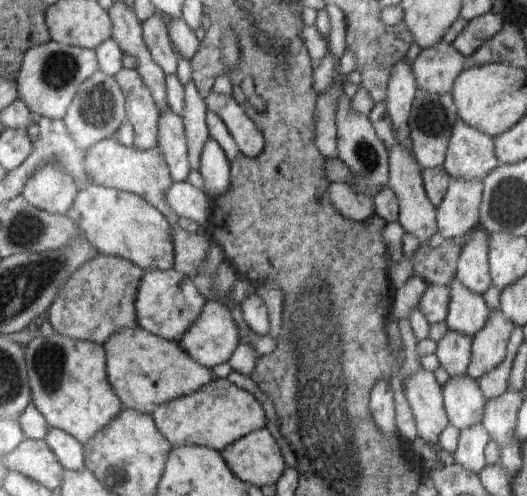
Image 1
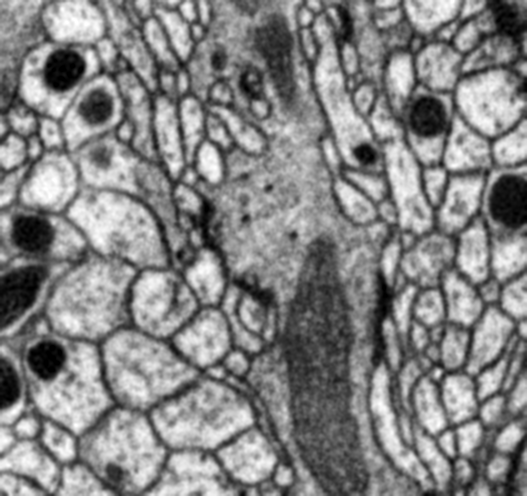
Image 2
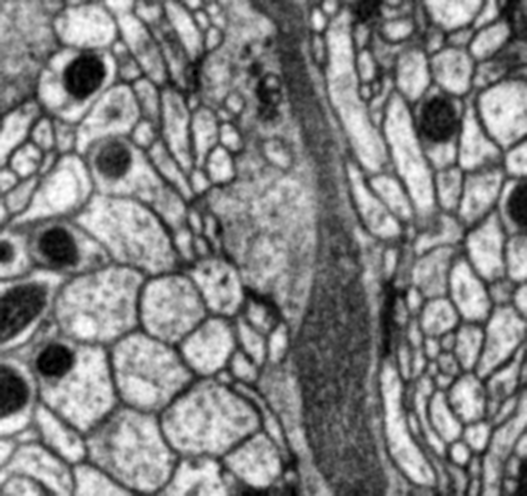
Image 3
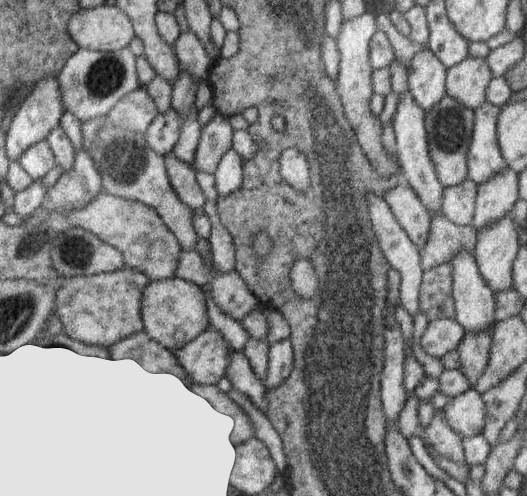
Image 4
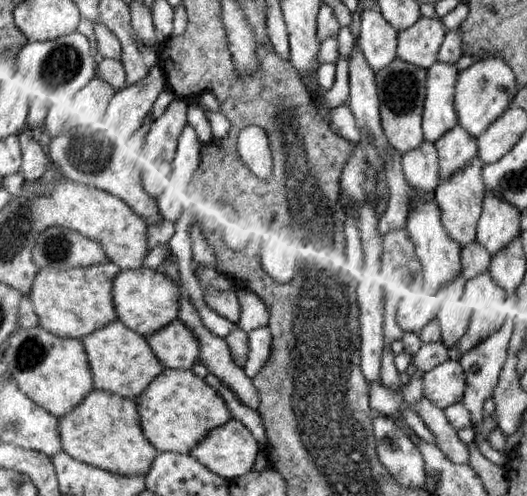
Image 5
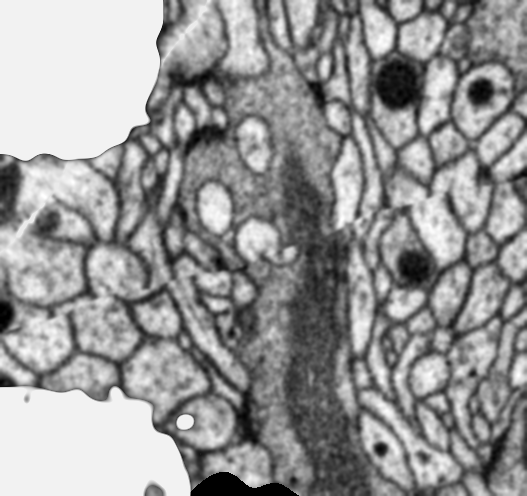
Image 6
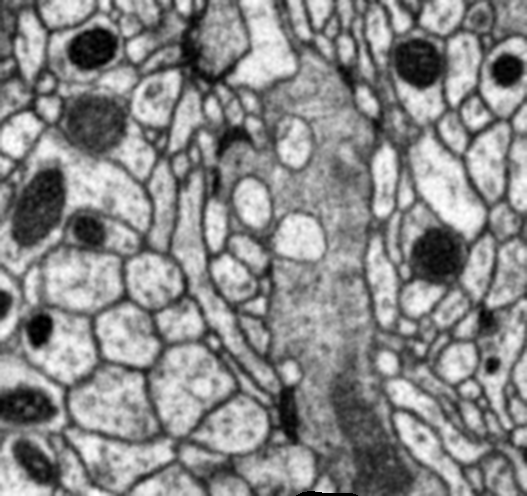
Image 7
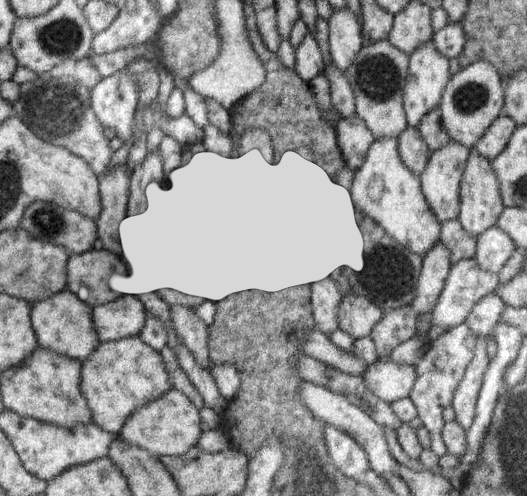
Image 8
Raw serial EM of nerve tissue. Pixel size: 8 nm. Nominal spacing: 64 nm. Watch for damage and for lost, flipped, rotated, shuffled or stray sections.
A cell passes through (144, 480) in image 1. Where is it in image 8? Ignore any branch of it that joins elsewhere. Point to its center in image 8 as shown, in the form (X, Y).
(46, 386)

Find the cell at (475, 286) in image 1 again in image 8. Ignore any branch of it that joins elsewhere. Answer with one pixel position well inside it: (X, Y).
(440, 182)

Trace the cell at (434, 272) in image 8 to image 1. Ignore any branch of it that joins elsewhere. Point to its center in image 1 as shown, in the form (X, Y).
(454, 352)

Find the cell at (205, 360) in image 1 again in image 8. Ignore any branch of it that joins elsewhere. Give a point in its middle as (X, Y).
(123, 317)

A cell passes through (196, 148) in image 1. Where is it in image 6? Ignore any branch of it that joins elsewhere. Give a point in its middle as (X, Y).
(161, 123)

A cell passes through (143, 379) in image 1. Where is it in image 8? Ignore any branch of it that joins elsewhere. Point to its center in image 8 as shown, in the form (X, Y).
(63, 323)

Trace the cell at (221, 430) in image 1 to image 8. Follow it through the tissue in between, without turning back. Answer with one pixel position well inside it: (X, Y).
(121, 375)

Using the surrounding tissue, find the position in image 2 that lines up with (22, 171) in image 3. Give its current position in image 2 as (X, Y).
(6, 166)

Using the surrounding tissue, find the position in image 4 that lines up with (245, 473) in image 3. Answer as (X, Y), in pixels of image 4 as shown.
(247, 481)

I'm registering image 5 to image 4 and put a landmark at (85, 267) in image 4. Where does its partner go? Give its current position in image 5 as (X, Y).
(61, 261)

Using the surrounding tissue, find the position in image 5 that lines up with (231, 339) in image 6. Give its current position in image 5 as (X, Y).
(240, 363)

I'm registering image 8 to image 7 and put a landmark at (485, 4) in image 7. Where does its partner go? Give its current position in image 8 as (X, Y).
(455, 26)

